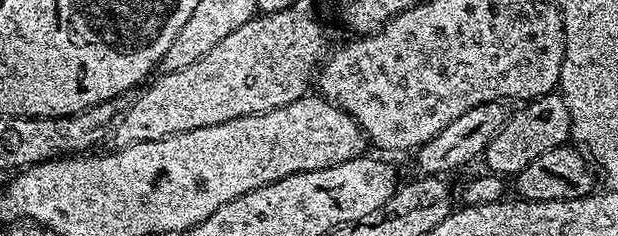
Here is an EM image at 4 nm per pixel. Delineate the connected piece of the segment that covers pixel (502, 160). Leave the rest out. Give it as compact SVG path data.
M560 93L540 95L538 99L530 99L518 111L514 110L509 120L499 129L496 137L485 146L483 160L490 172L502 177L515 177L535 157L543 157L547 149L566 146L571 139L571 120L569 117L569 106L565 96Z

